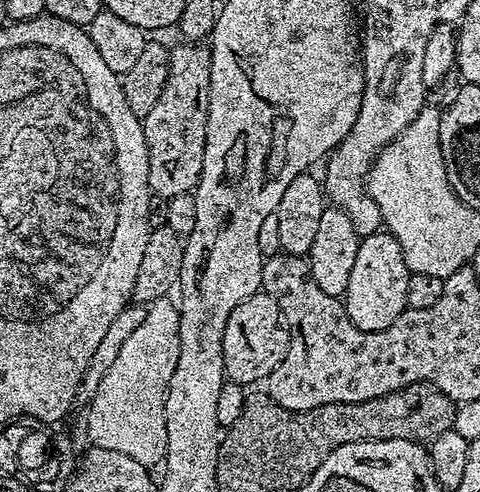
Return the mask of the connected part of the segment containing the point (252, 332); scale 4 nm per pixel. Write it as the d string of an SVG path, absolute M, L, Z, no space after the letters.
M262 290L251 298L239 302L227 318L227 330L223 340L225 350L225 374L232 383L250 386L256 380L268 381L272 374L289 353L291 332L281 315L281 307L274 296Z

